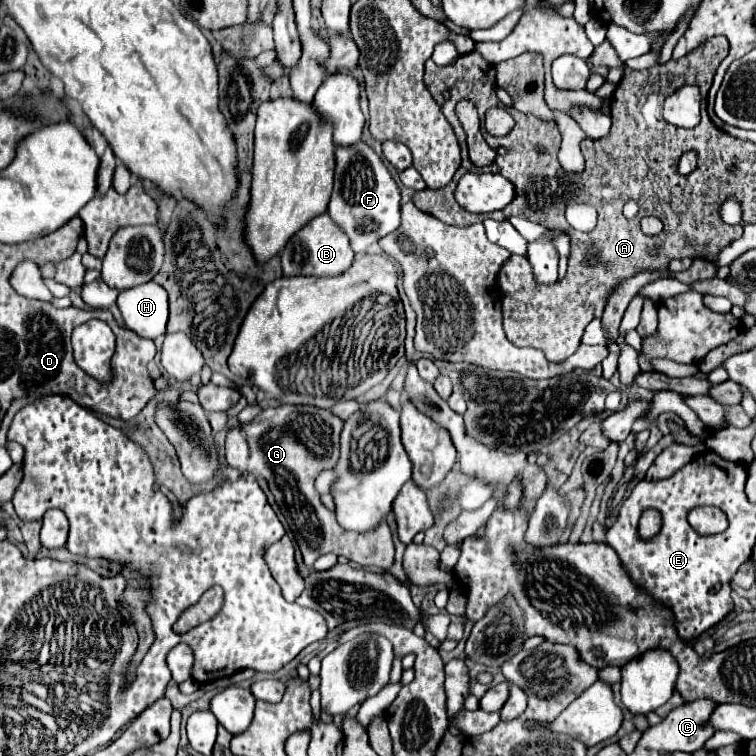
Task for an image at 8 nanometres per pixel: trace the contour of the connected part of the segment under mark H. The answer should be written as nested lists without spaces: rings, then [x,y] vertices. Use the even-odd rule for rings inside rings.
[[[150,281],[118,295],[118,309],[124,325],[138,337],[156,339],[164,335],[168,321],[168,297],[164,289]]]

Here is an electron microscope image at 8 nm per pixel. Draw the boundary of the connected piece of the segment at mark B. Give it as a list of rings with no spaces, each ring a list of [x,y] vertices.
[[[318,215],[314,217],[306,227],[302,227],[284,247],[280,253],[282,257],[282,275],[284,277],[294,277],[294,275],[304,275],[304,277],[336,277],[342,275],[354,259],[354,251],[348,245],[348,237],[342,229],[330,221],[330,215]]]

